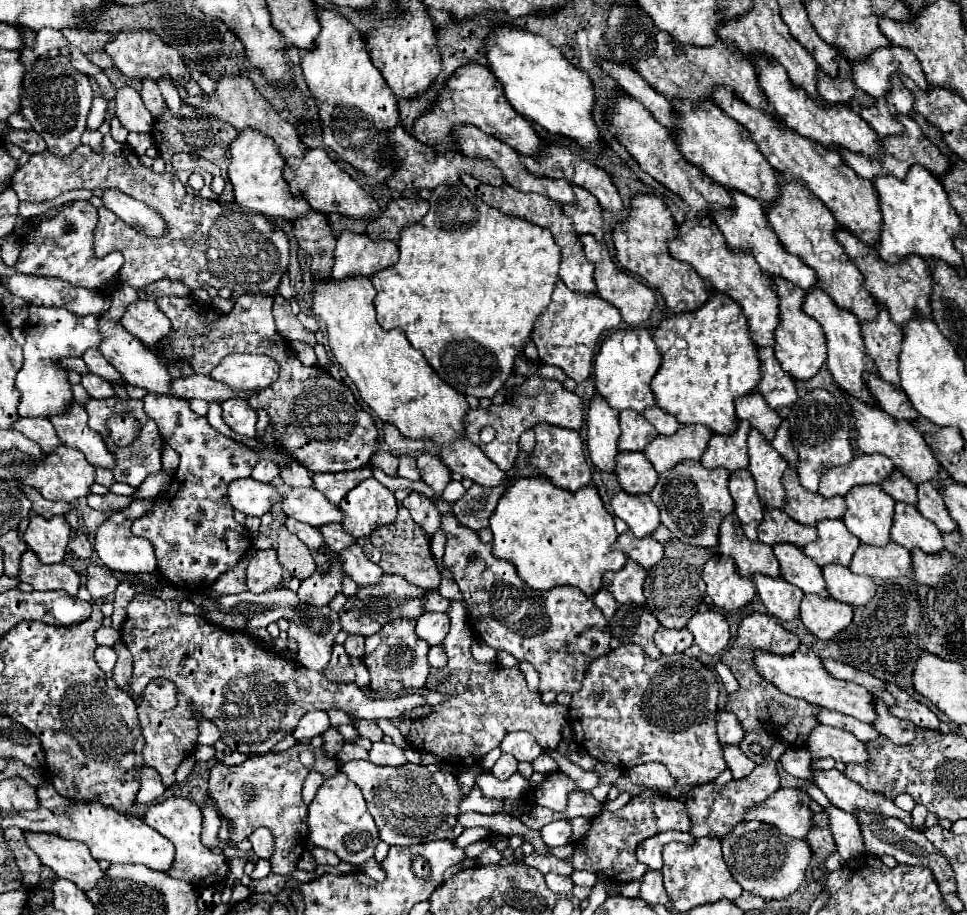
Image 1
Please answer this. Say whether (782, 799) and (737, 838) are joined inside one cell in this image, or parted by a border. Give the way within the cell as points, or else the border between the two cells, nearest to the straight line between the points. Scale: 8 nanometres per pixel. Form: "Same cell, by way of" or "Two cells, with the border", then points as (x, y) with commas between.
Two cells, with the border (745, 820), (761, 821), (763, 824), (773, 825), (779, 829), (779, 832), (788, 837), (805, 839)

